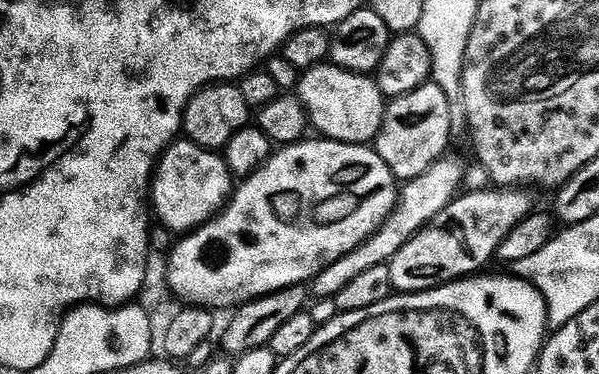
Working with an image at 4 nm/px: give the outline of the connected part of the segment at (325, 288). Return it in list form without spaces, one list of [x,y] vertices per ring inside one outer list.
[[[446,157],[419,177],[408,180],[400,188],[397,208],[389,215],[387,221],[363,245],[347,253],[339,261],[335,261],[327,269],[323,269],[311,280],[311,295],[314,300],[332,299],[345,288],[354,277],[361,276],[367,269],[375,269],[375,265],[391,262],[395,253],[411,241],[411,237],[425,228],[447,205],[457,198],[462,190],[461,182],[465,179],[465,167],[457,159]]]

